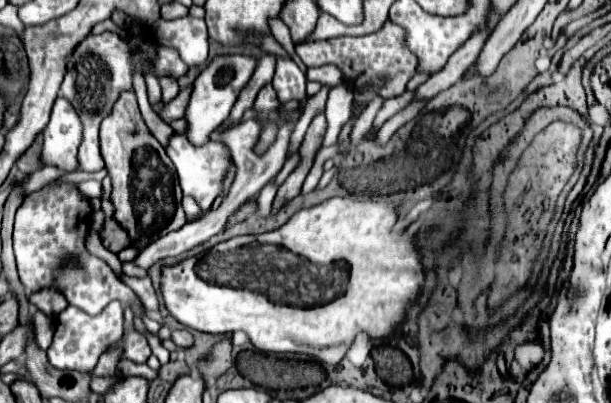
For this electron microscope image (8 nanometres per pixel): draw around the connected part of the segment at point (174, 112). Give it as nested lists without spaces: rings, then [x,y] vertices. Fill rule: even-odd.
[[[188,87],[188,89],[184,89],[184,91],[180,91],[176,99],[172,99],[168,105],[164,105],[164,107],[158,111],[158,117],[160,117],[160,119],[164,119],[164,123],[168,123],[168,125],[170,125],[172,121],[176,121],[176,119],[180,119],[180,117],[184,115],[184,107],[186,107],[186,103],[188,103],[190,89],[192,89],[192,87]]]

